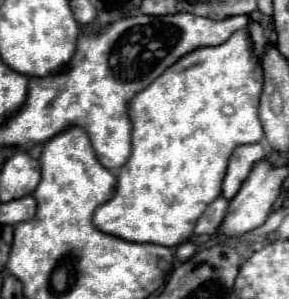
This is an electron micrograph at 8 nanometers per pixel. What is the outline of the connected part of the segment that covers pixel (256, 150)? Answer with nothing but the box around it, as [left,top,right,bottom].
[223,143,265,201]

